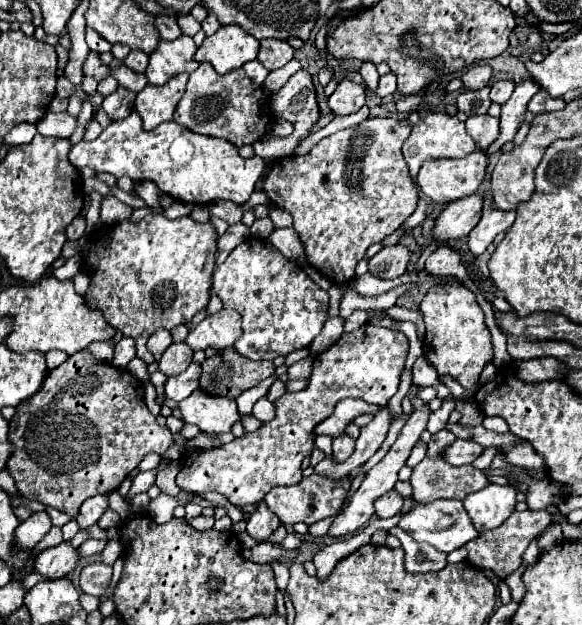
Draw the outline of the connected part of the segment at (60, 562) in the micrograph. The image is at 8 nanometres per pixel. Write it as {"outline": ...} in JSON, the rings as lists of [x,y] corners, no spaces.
{"outline":[[[61,542],[55,548],[47,548],[35,556],[35,572],[49,578],[65,578],[79,564],[79,552],[69,542]]]}

